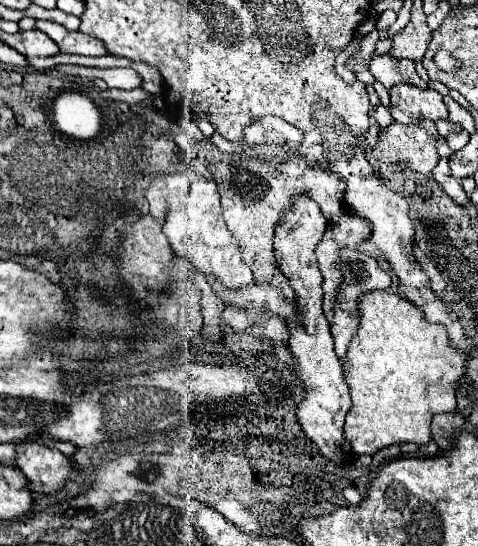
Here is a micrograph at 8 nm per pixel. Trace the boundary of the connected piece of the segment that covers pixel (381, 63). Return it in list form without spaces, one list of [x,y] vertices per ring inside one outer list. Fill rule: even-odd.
[[[375,55],[375,57],[371,59],[369,67],[371,67],[373,77],[375,77],[377,81],[381,81],[387,89],[393,89],[395,85],[401,85],[401,83],[413,85],[413,83],[409,81],[409,77],[401,73],[401,69],[399,69],[399,65],[397,65],[397,59],[391,57],[391,55]]]

